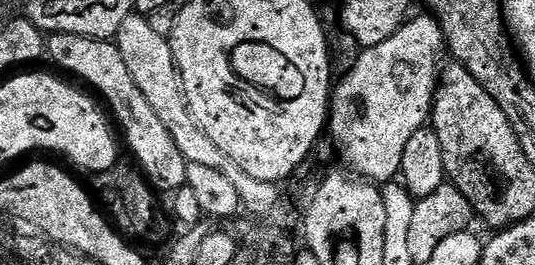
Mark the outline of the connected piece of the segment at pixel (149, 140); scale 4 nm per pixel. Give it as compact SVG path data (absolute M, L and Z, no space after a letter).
M49 35L47 39L47 55L54 59L65 71L78 75L85 83L90 83L103 98L109 102L111 110L116 111L118 117L125 121L131 117L145 117L129 128L125 133L125 143L129 151L134 155L136 166L142 175L149 180L154 191L158 193L175 193L180 187L185 186L187 181L188 161L179 153L179 145L167 133L163 121L151 109L147 97L139 93L139 85L131 78L127 64L119 53L116 42L107 39L88 39L78 35Z

